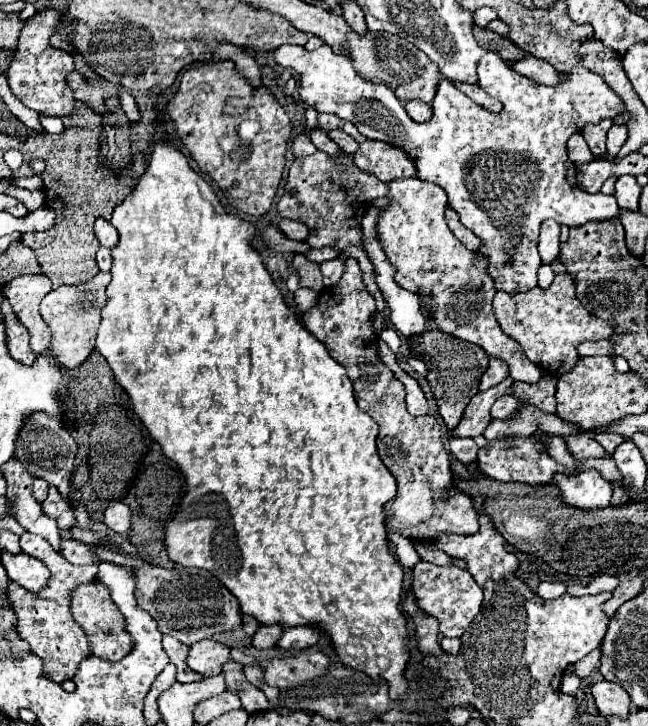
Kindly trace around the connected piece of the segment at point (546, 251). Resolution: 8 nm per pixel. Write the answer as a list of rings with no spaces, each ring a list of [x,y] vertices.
[[[549,219],[541,223],[541,233],[539,233],[539,255],[543,263],[553,263],[559,255],[559,223]]]

